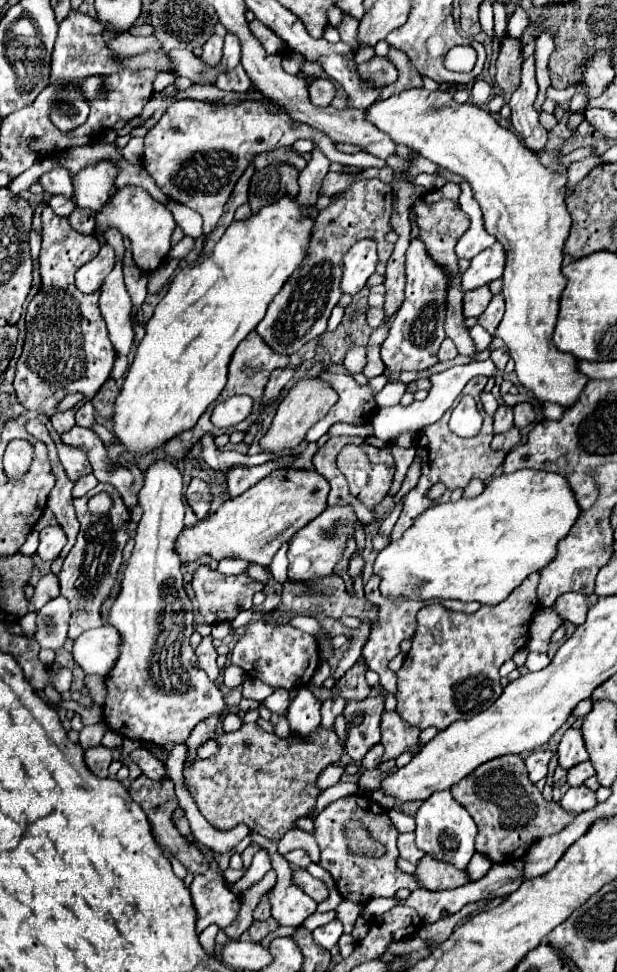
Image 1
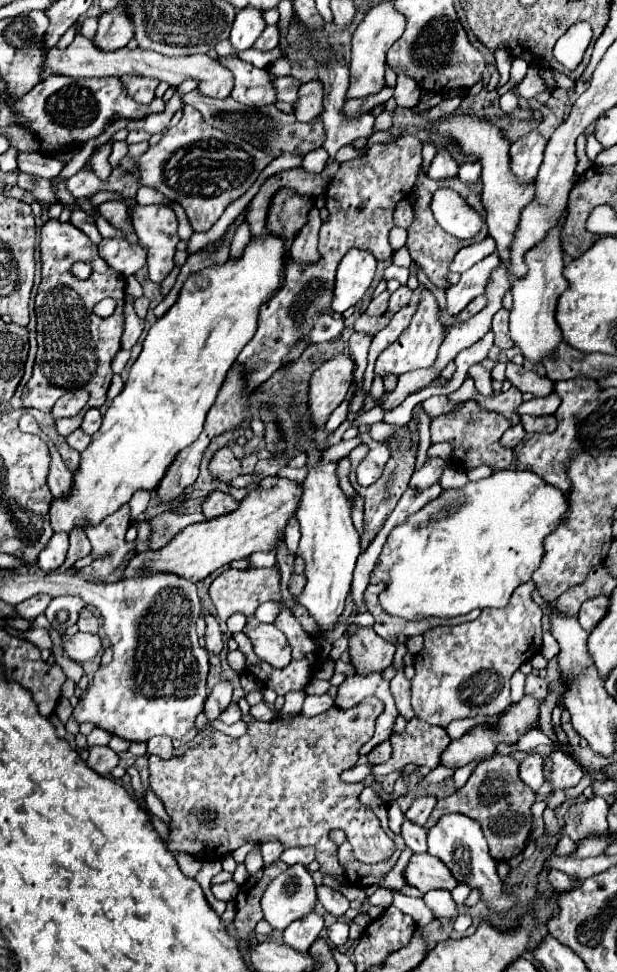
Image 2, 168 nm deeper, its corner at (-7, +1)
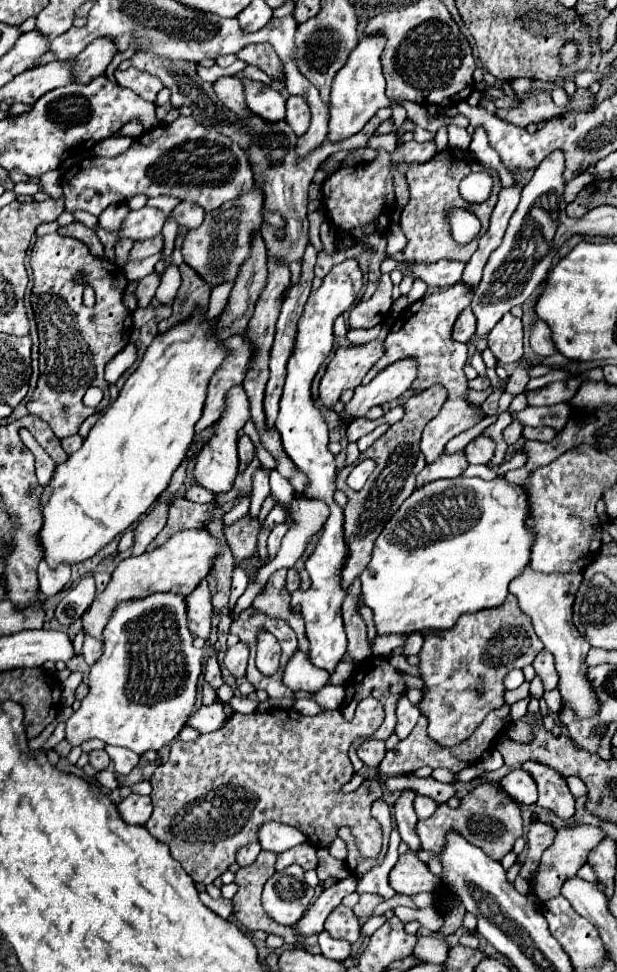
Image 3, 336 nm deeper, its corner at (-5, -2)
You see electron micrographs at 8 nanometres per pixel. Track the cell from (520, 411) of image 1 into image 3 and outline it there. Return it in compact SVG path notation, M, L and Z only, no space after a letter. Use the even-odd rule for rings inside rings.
M525 426L523 436L525 440L537 440L537 442L549 442L555 438L551 428L531 428L531 426Z

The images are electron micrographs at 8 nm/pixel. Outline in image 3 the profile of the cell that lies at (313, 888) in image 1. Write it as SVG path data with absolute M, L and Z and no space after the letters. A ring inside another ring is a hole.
M337 906L331 916L325 922L325 932L329 932L333 938L347 940L347 942L357 942L361 938L361 924L357 916L351 912L347 906Z

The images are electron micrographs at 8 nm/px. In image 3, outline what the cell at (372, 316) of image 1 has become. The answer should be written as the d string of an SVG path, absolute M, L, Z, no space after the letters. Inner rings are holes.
M381 274L379 286L369 300L361 300L349 312L349 328L373 328L383 322L387 312L391 310L391 280L389 274Z

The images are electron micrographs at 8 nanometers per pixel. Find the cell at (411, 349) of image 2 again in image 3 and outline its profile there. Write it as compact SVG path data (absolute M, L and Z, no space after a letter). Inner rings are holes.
M401 360L401 364L391 364L389 368L381 370L375 376L375 380L371 380L367 386L355 388L355 396L345 404L339 418L357 420L363 418L369 408L383 406L385 402L395 400L405 390L409 390L413 376L417 376L417 368L413 368L413 360Z

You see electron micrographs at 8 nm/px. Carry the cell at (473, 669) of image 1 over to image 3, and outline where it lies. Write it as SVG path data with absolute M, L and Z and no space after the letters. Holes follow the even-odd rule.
M513 594L497 608L479 610L473 614L463 614L451 630L425 634L425 644L419 652L419 670L425 682L423 702L419 710L429 718L429 736L439 746L451 748L467 738L479 728L485 716L503 704L503 678L513 668L523 668L535 660L543 650L539 636L535 634L529 616L525 616ZM499 632L511 632L493 650L487 652L489 642Z

